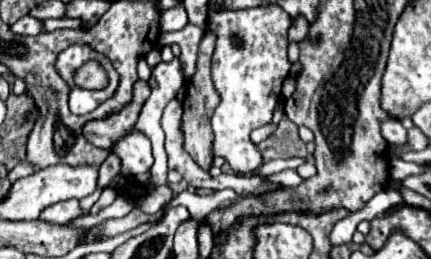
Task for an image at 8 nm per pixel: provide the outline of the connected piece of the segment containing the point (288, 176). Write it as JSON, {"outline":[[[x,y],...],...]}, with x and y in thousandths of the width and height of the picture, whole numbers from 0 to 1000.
{"outline":[[[657,656],[657,664],[647,664],[647,672],[633,672],[624,695],[629,695],[629,703],[647,703],[647,710],[657,710],[657,718],[666,718],[666,726],[684,726],[689,710],[703,703],[703,687],[698,687],[684,656]]]}

